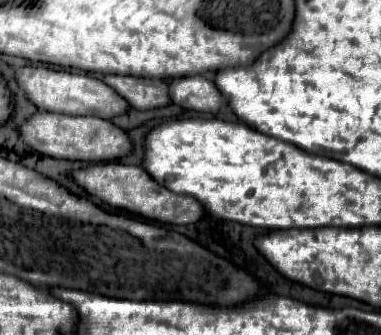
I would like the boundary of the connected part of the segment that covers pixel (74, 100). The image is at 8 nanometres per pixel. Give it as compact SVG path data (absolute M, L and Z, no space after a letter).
M22 67L16 73L18 81L22 83L28 97L44 111L56 111L66 115L94 115L102 119L114 119L130 111L130 103L120 97L110 85L100 81L98 77L90 77L86 73L74 71L56 71L56 69L42 69L42 67Z

